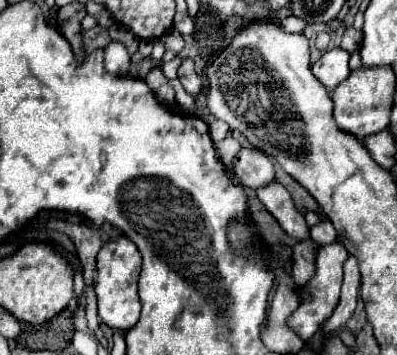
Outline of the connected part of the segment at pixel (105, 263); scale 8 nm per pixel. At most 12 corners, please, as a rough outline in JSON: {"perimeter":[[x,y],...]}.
{"perimeter":[[128,237],[98,253],[98,315],[114,331],[138,323],[142,257]]}

